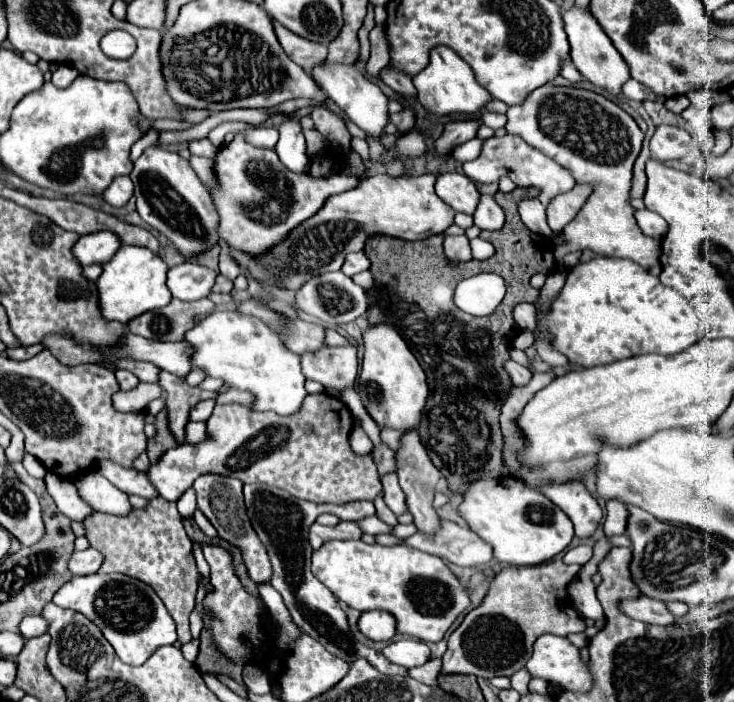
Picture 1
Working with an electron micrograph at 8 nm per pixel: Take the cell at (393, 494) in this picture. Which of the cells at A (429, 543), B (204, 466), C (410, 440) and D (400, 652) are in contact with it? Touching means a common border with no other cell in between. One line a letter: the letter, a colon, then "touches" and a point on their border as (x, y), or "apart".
A: apart
B: touches (381, 485)
C: touches (402, 490)
D: apart

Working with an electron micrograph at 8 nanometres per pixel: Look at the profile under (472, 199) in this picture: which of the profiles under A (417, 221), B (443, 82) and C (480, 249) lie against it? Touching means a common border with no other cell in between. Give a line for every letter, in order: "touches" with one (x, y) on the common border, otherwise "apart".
A: touches (441, 198)
B: apart
C: apart

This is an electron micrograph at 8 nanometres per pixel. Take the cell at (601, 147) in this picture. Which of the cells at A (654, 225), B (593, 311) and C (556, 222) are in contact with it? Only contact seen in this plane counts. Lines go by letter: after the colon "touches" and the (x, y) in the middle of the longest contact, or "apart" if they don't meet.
A: touches (641, 229)
B: touches (626, 259)
C: touches (583, 203)

